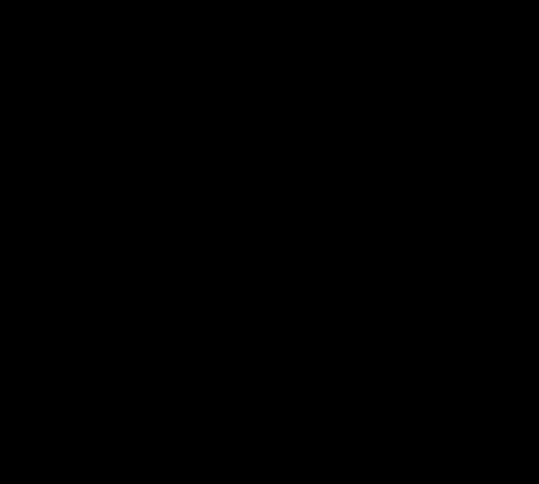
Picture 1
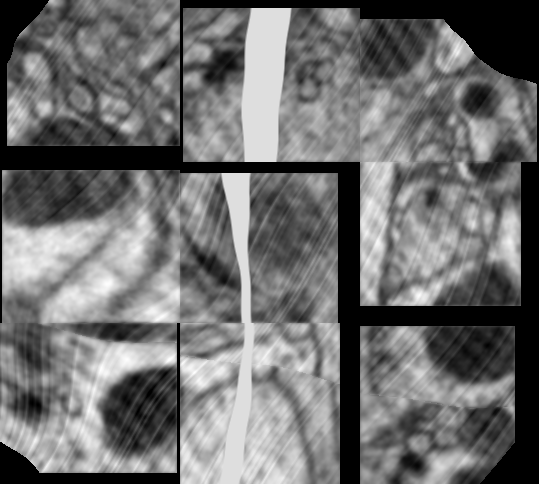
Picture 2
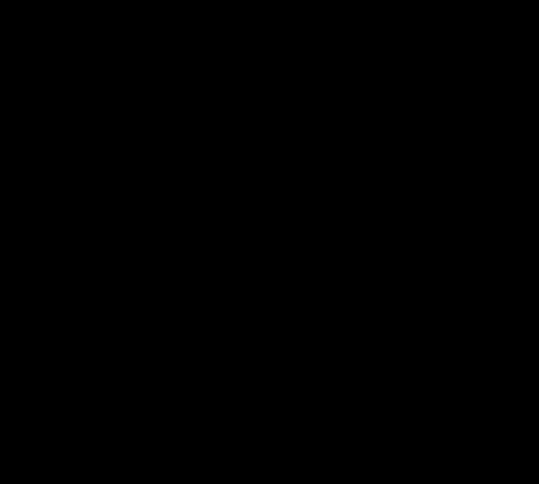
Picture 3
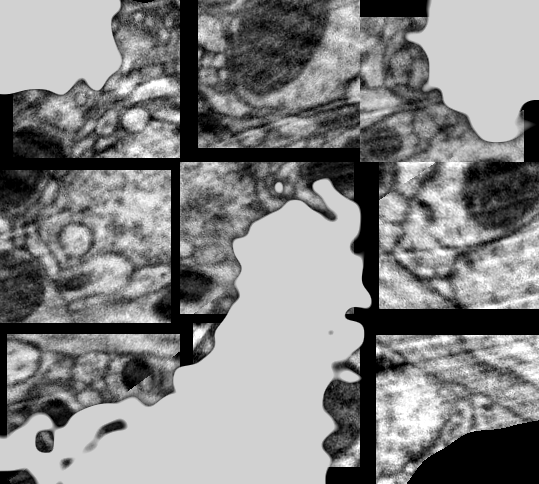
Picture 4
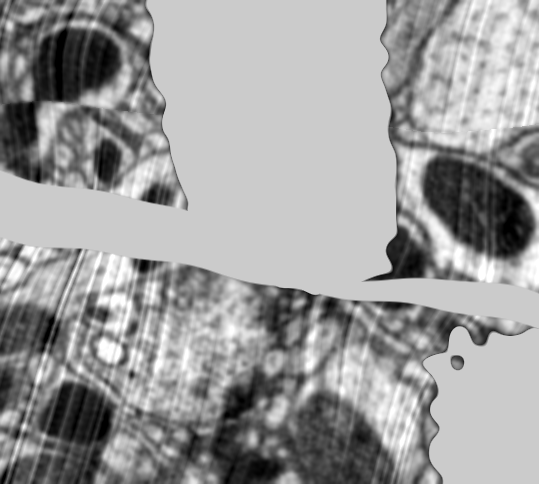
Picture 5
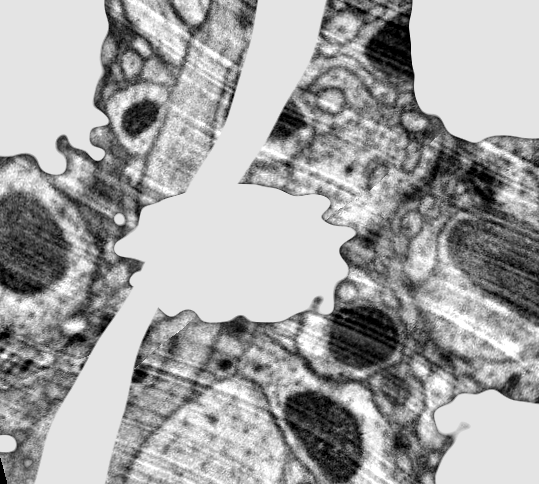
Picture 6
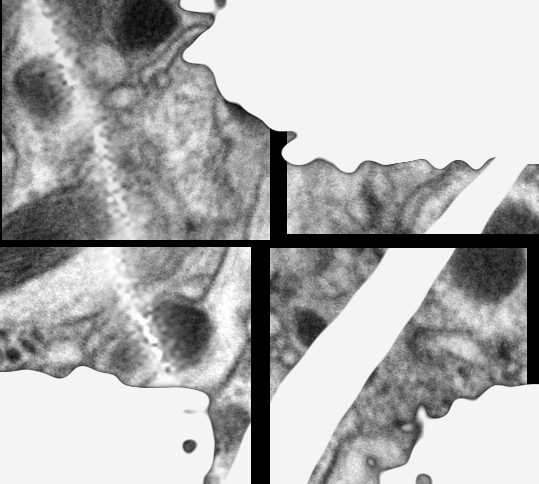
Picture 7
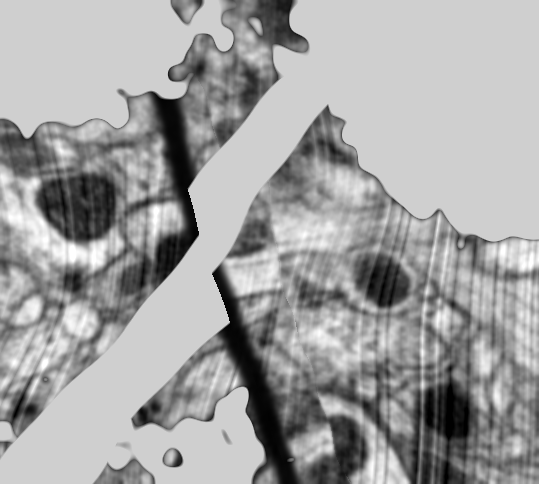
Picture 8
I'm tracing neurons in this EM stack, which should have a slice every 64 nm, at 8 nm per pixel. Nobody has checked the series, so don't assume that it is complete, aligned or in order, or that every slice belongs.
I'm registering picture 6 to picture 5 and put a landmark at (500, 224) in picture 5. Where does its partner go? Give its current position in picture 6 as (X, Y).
(340, 443)

